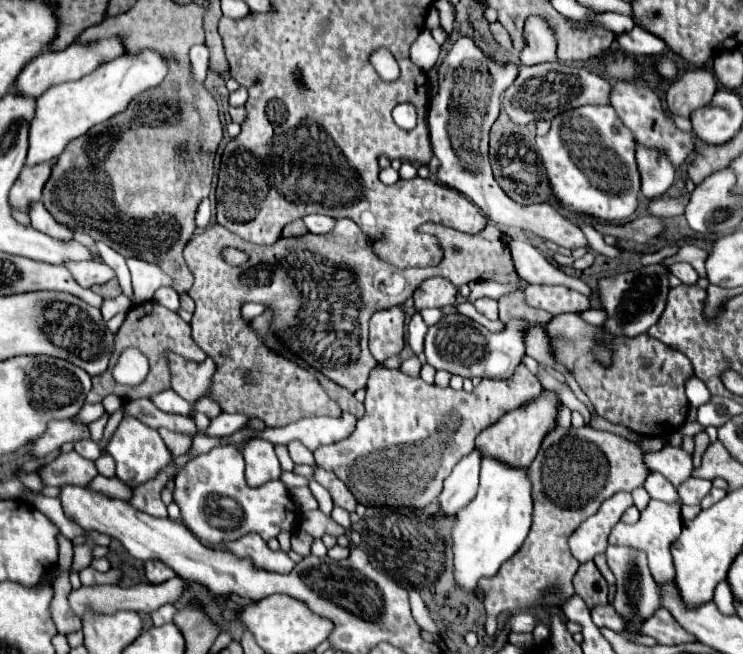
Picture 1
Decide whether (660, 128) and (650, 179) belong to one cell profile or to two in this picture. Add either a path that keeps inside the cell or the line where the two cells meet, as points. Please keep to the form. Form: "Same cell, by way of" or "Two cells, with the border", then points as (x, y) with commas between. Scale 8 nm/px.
Two cells, with the border (636, 142), (646, 145), (648, 148), (657, 148), (663, 150), (666, 153), (668, 160), (671, 160), (671, 163), (678, 168)

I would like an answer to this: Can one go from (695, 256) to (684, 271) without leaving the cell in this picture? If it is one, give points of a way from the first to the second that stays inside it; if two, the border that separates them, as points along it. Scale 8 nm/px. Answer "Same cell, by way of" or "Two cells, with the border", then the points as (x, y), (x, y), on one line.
Two cells, with the border (668, 268), (673, 263), (684, 261), (684, 263), (693, 265), (700, 277)

